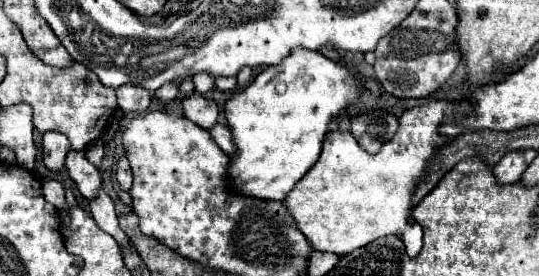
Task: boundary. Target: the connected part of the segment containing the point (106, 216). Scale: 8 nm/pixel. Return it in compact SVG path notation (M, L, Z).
M101 188L97 198L93 198L93 202L89 206L91 206L91 214L93 214L95 222L99 224L99 228L105 230L107 234L111 234L117 240L119 246L129 248L131 240L125 236L125 232L119 226L119 220L117 220L117 214L115 214L115 206L113 206L111 196Z

